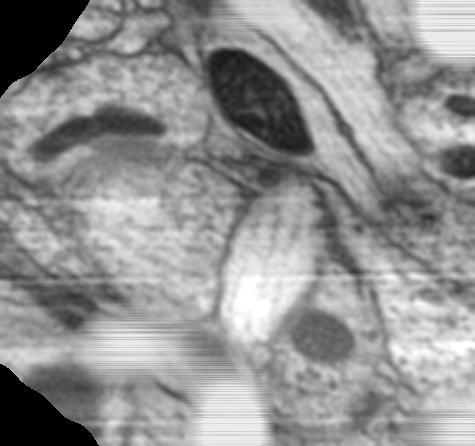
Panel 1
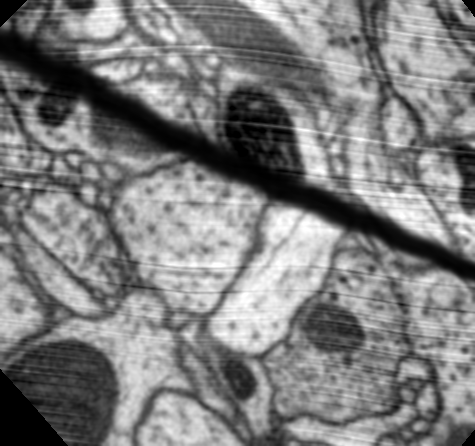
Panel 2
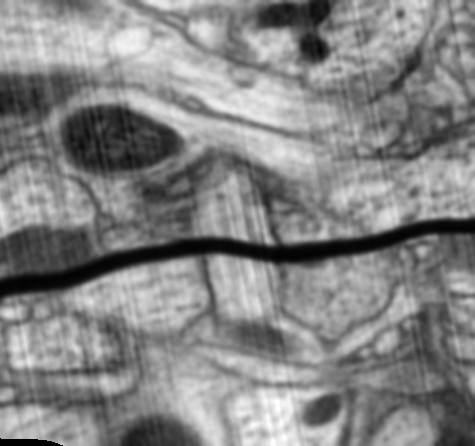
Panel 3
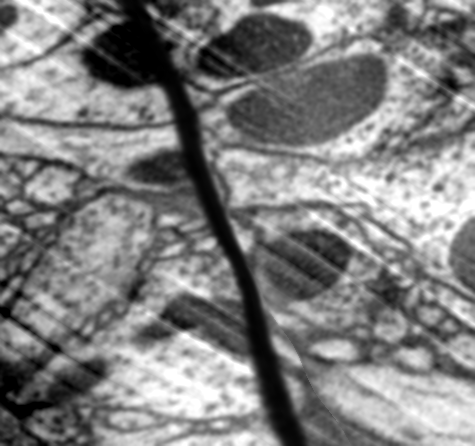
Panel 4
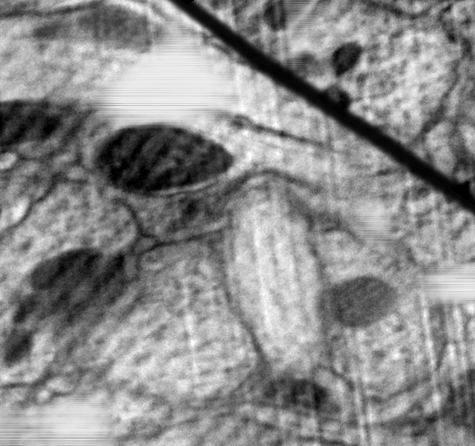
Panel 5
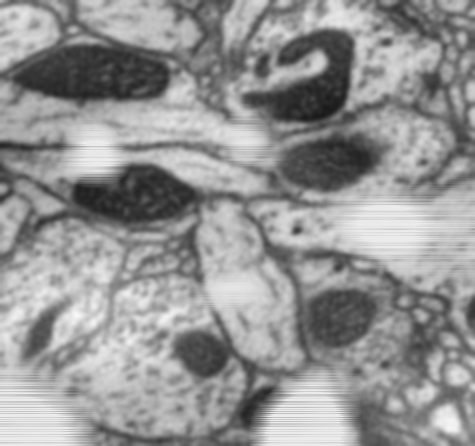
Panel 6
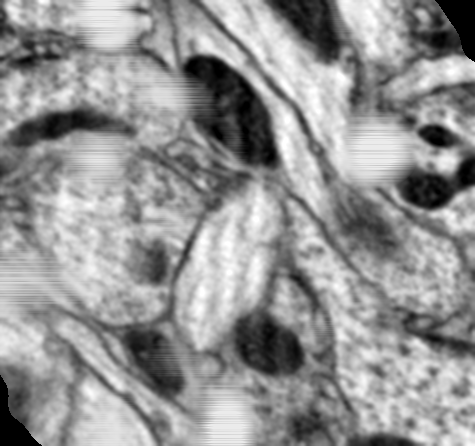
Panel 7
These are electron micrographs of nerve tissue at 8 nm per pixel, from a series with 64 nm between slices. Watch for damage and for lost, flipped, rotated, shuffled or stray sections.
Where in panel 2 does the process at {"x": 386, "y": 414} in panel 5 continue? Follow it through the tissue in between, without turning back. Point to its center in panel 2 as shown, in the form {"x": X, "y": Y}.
{"x": 359, "y": 438}

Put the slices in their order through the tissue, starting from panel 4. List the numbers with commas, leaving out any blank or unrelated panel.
4, 6, 7, 1, 5, 3, 2

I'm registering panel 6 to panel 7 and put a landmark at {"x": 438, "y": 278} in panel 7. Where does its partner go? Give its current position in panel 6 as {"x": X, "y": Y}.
{"x": 402, "y": 144}

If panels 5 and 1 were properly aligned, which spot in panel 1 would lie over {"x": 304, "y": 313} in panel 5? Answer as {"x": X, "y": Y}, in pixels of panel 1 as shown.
{"x": 274, "y": 312}

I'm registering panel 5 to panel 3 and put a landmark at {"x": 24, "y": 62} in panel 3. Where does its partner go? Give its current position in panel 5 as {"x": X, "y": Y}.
{"x": 71, "y": 86}

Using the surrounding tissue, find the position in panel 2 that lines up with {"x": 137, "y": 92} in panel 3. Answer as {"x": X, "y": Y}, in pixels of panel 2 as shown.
{"x": 309, "y": 110}

